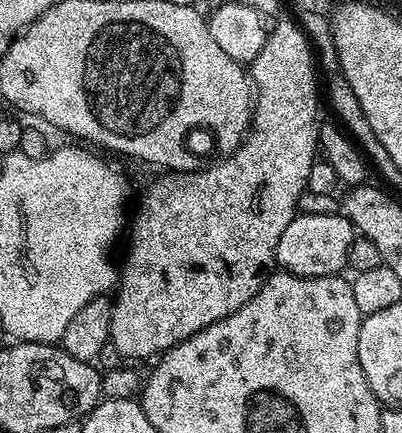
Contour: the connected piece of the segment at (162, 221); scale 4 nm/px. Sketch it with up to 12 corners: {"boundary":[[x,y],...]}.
{"boundary":[[308,35],[249,63],[250,129],[147,188],[112,298],[123,359],[248,304],[316,161]]}

